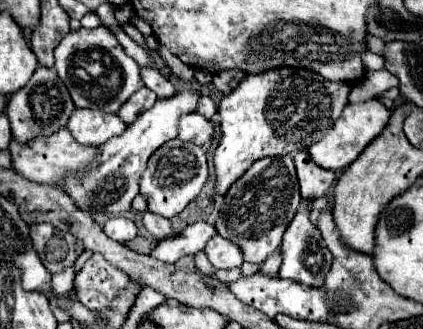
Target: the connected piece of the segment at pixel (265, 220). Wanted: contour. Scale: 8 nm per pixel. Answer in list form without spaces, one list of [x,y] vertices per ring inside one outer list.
[[[281,155],[279,159],[259,159],[245,171],[241,179],[231,185],[231,191],[223,197],[219,219],[215,223],[217,233],[231,239],[243,249],[243,257],[249,263],[263,263],[279,245],[285,229],[289,227],[295,211],[301,205],[297,173],[293,155]]]

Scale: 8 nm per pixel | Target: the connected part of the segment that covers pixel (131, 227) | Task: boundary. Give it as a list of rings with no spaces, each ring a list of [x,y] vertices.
[[[111,217],[105,221],[103,231],[107,237],[119,241],[119,243],[127,243],[137,235],[137,227],[131,219],[127,217]]]

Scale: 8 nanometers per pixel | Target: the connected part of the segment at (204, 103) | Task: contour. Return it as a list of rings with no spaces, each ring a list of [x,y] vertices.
[[[201,97],[201,99],[199,99],[199,107],[197,107],[195,111],[197,111],[199,115],[203,115],[203,117],[211,119],[211,117],[215,115],[217,107],[215,107],[215,103],[213,103],[213,99],[211,99],[211,97]]]

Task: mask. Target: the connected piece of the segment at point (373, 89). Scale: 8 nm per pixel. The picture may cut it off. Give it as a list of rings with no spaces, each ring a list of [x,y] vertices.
[[[371,71],[365,75],[365,81],[357,83],[351,89],[349,95],[349,103],[363,103],[369,99],[377,99],[381,93],[385,93],[391,87],[397,87],[399,79],[395,75],[391,75],[389,71]]]

